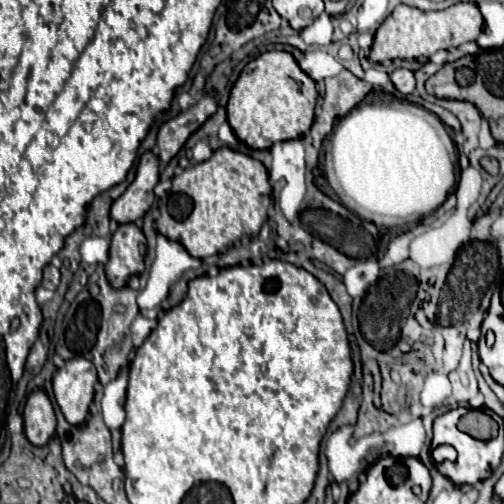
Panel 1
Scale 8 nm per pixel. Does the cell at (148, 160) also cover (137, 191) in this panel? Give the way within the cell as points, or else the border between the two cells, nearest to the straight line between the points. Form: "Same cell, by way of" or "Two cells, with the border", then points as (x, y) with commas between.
Same cell, by way of (143, 176)

